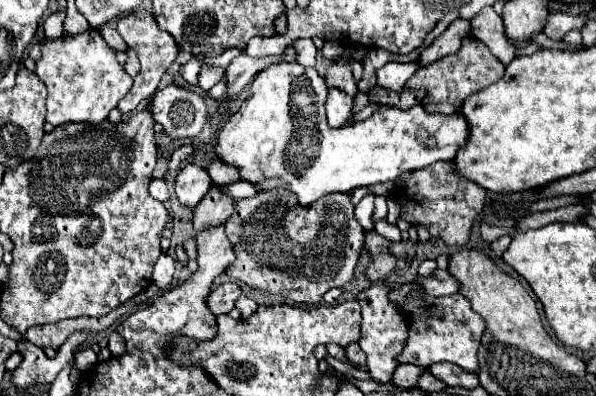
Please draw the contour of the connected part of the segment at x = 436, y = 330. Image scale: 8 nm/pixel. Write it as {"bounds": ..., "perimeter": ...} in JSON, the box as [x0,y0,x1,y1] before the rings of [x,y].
{"bounds":[390,282,484,372],"perimeter":[[[412,282],[390,294],[390,300],[404,302],[404,308],[410,310],[410,316],[412,316],[410,336],[406,340],[404,354],[398,356],[398,360],[402,364],[410,362],[410,364],[418,364],[424,368],[428,368],[436,362],[452,362],[468,372],[476,372],[478,370],[478,346],[480,346],[484,322],[470,308],[470,302],[462,294],[430,298],[428,304],[426,304],[426,298],[424,300],[406,300],[406,294],[410,290],[418,290],[418,286]]]}

